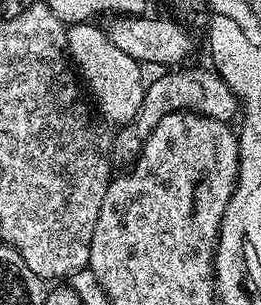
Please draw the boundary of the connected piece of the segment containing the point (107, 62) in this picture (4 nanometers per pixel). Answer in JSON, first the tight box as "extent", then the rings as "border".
{"extent":[67,21,145,125],"border":[[[91,21],[70,24],[67,27],[67,53],[73,60],[89,95],[91,90],[90,98],[98,114],[108,124],[122,125],[133,121],[133,117],[141,109],[145,86],[144,68],[136,59],[129,57],[129,53],[117,49],[117,45],[109,41],[107,32],[102,26],[94,27],[95,25]]]}

